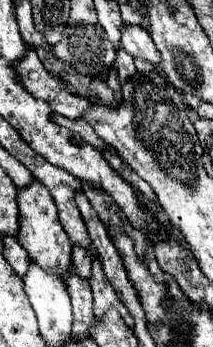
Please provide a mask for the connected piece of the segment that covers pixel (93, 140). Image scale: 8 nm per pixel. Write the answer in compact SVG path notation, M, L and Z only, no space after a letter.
M52 114L52 118L56 120L56 124L64 126L64 128L68 128L68 130L72 130L72 132L76 132L82 140L86 140L88 144L92 144L96 150L104 150L104 148L106 148L106 144L96 136L96 132L88 126L86 120L82 120L82 118L78 118L78 120L70 120L70 118L60 116L60 114Z

